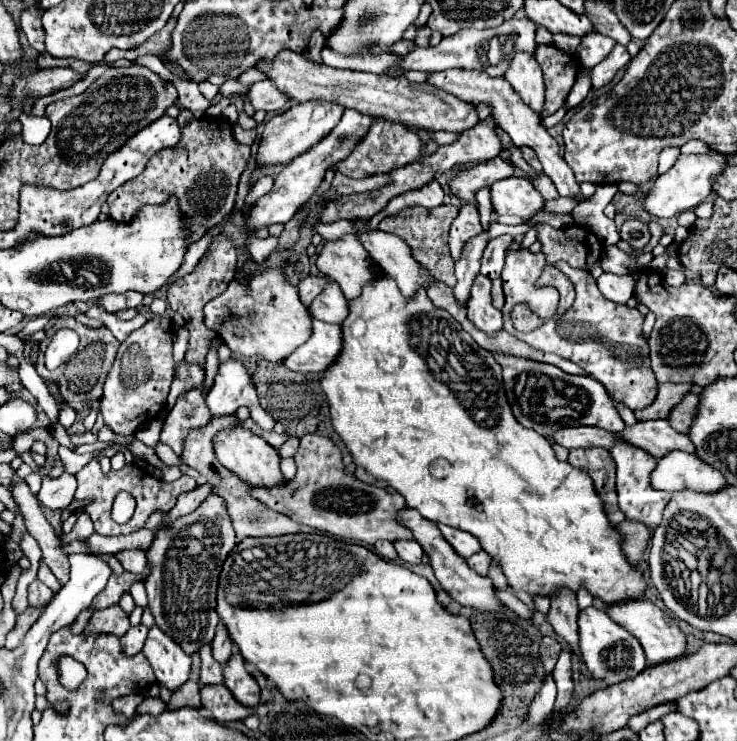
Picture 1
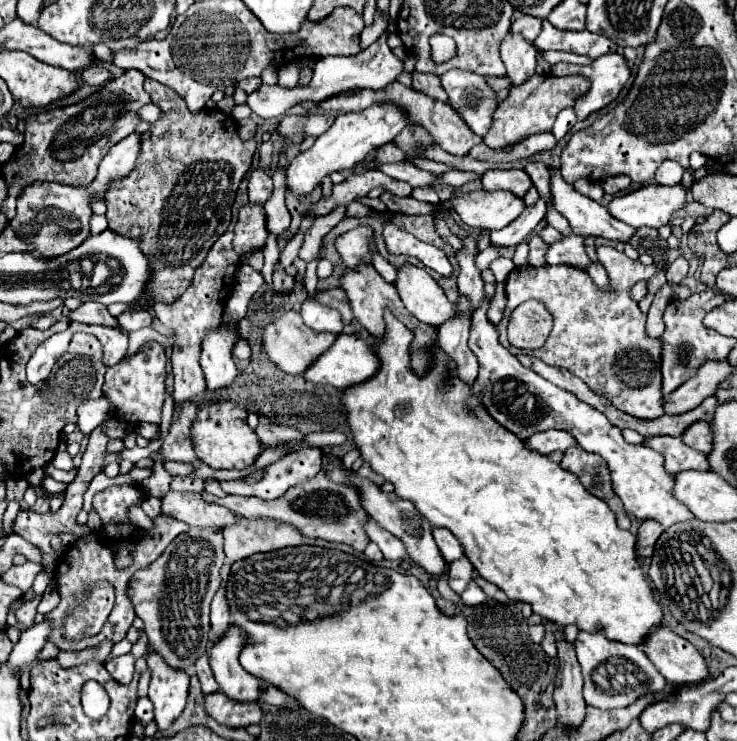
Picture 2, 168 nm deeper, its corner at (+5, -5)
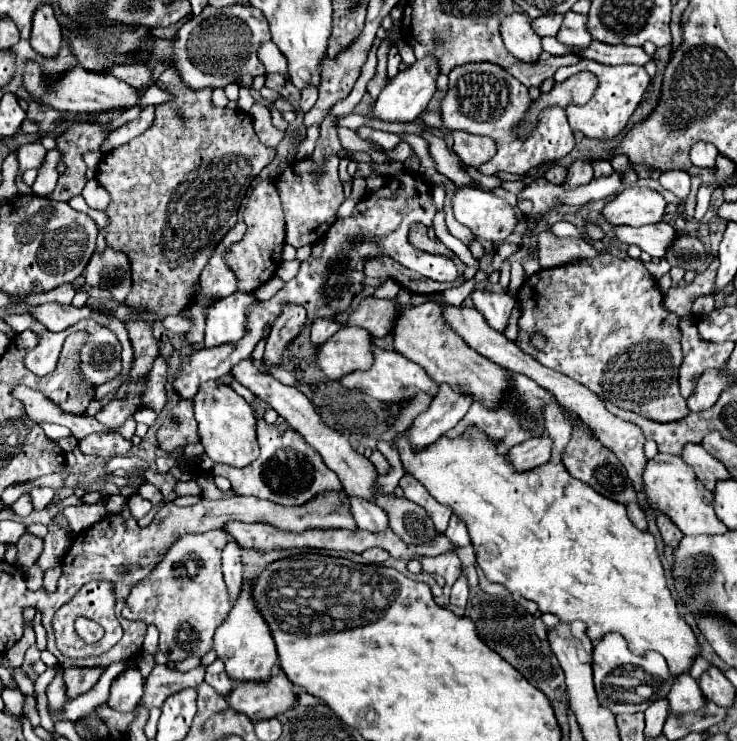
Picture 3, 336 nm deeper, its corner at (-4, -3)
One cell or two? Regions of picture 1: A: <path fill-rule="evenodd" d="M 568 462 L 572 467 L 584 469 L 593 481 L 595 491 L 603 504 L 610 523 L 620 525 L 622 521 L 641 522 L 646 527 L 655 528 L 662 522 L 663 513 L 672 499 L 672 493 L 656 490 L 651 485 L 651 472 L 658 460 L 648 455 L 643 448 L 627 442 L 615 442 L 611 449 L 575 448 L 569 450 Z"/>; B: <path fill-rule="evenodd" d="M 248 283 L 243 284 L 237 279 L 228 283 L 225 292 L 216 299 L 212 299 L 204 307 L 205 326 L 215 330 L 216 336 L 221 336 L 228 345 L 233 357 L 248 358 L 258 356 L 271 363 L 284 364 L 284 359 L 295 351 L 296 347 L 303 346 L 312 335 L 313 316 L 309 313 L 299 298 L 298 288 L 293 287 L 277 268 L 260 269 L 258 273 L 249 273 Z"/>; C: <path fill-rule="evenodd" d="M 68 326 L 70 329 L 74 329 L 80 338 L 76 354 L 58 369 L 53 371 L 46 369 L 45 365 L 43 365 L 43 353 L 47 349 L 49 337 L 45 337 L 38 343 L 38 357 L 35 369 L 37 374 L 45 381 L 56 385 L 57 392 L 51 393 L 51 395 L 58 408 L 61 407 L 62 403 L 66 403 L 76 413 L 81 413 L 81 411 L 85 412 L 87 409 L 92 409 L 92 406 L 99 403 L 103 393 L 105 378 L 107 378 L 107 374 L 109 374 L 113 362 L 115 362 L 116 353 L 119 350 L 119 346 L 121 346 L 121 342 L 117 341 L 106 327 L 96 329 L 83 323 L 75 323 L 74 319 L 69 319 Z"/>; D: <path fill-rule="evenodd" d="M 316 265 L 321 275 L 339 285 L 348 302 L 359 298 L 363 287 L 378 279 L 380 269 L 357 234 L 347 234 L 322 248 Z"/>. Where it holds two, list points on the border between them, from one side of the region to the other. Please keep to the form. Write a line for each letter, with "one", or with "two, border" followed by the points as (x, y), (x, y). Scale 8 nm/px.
A: two, border (609, 450), (608, 452), (615, 464), (617, 505), (626, 519)
B: one
C: one
D: one

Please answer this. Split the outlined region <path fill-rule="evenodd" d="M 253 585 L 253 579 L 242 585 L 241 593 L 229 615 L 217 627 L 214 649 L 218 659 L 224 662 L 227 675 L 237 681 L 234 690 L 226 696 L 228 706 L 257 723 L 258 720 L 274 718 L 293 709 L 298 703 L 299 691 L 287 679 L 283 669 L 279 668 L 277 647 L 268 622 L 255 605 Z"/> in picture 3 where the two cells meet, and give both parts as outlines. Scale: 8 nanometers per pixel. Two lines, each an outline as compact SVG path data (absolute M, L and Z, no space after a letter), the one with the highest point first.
M247 580L242 585L241 593L237 597L227 618L217 627L214 635L214 649L220 661L224 662L227 675L237 682L266 681L279 668L277 647L268 622L255 605L252 595L254 580Z
M277 668L266 681L237 682L226 701L233 710L257 723L293 709L298 703L298 693L283 669Z

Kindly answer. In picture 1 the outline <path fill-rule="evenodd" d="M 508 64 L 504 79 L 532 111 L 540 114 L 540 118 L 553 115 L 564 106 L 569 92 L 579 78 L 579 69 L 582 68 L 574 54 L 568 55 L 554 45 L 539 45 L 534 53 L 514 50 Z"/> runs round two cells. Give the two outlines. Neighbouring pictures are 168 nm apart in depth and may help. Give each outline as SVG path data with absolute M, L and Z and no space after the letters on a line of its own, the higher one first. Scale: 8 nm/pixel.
M539 45L534 55L545 82L545 103L540 112L540 118L544 118L564 106L582 65L574 54L568 55L554 45Z
M514 50L508 64L504 79L532 111L540 114L545 103L545 82L534 53Z

